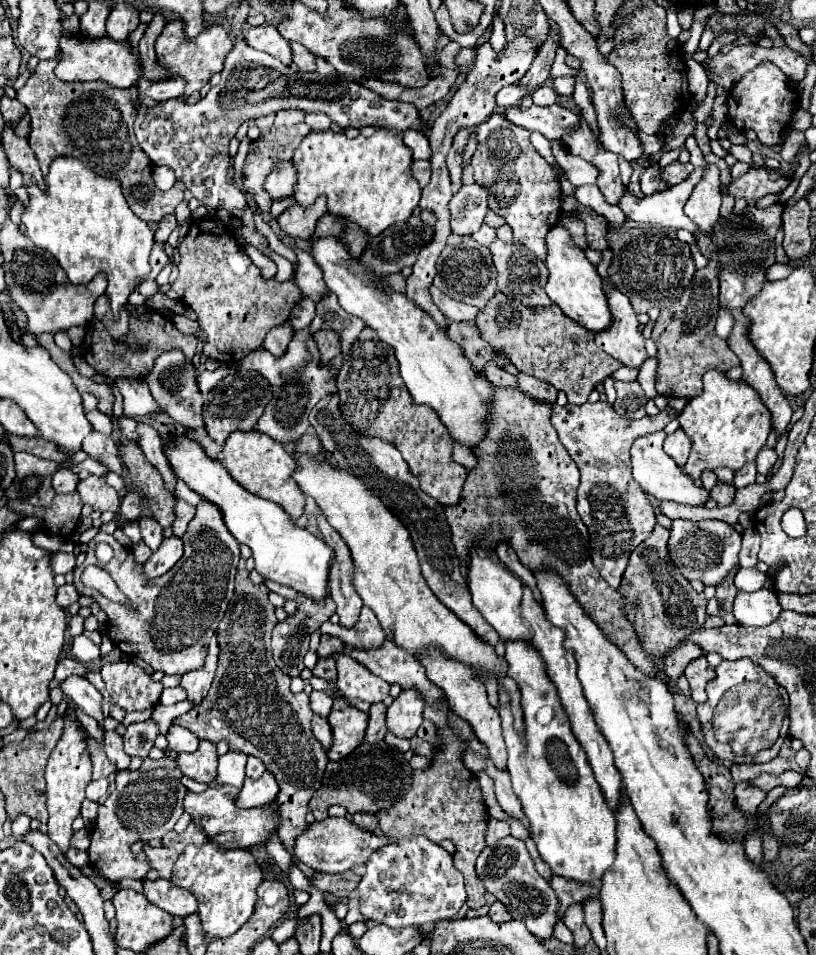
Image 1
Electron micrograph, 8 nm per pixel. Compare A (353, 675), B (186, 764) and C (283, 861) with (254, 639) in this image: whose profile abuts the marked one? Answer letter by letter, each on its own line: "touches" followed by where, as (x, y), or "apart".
A: apart
B: touches (208, 740)
C: touches (283, 843)

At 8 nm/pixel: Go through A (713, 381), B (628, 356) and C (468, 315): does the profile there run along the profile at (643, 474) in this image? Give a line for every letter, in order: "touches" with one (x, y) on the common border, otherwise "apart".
A: touches (689, 476)
B: apart
C: apart

